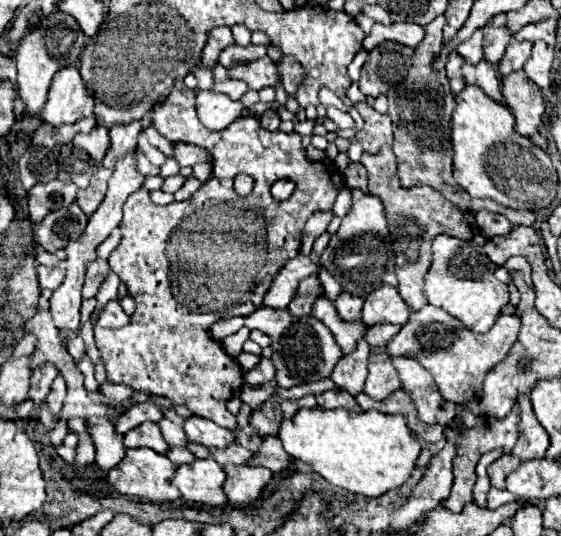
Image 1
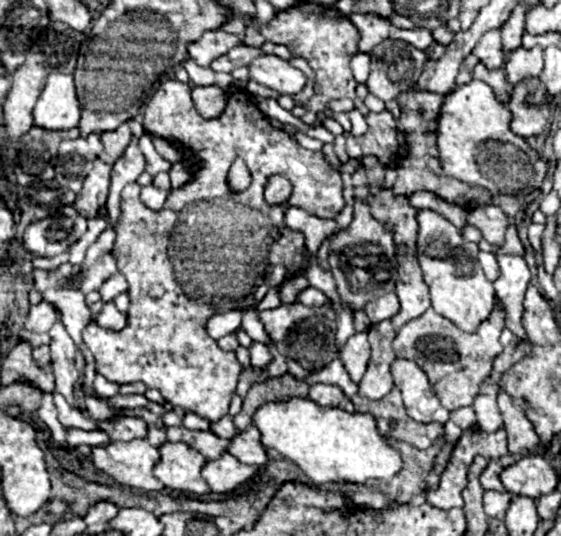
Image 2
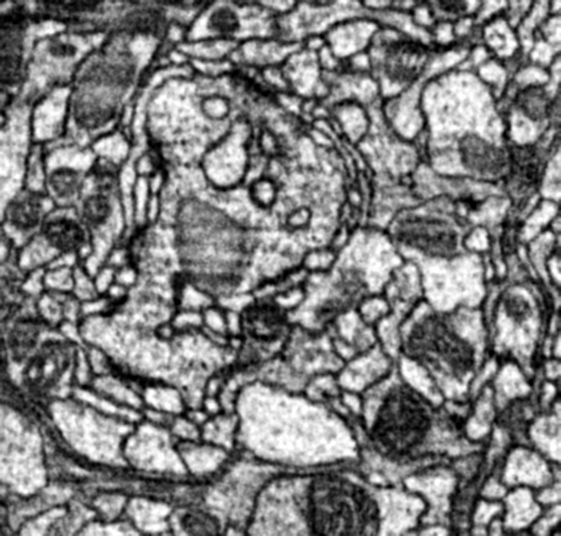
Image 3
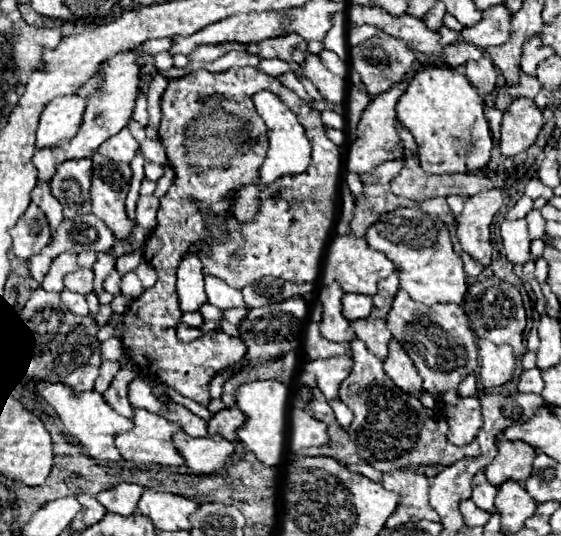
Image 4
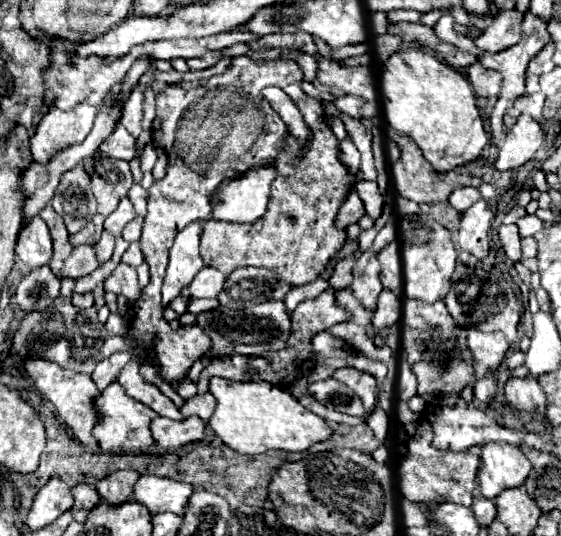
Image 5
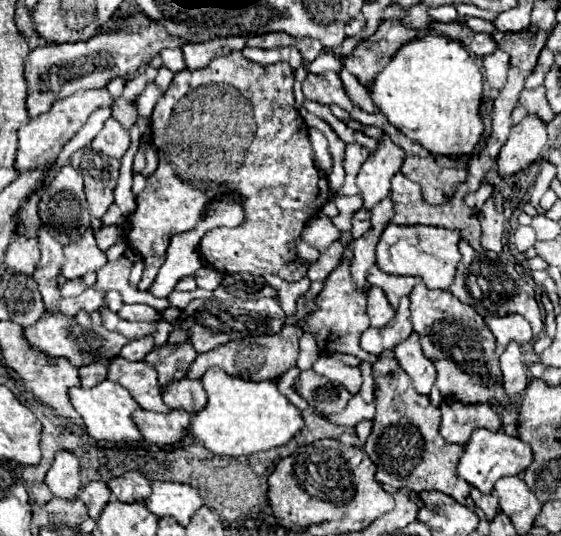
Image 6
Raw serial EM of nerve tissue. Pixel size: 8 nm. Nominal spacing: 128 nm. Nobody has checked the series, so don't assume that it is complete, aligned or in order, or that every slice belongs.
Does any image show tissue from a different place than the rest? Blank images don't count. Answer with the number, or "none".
none

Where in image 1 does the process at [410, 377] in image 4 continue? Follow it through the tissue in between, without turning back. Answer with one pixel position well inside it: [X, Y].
[417, 382]

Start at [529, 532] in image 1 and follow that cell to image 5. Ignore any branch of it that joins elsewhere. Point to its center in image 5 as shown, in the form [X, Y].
[520, 514]

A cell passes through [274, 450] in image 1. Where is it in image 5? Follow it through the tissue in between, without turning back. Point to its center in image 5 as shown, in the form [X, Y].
[202, 406]

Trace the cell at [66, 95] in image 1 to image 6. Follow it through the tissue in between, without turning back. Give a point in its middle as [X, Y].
[41, 140]

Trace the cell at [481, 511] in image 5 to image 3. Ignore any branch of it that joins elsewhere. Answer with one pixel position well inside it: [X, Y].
[493, 489]

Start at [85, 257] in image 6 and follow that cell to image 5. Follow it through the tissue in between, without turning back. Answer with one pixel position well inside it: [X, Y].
[82, 263]

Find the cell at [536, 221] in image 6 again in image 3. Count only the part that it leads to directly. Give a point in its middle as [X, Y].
[542, 248]

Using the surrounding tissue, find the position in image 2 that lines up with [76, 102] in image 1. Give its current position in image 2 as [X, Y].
[74, 100]

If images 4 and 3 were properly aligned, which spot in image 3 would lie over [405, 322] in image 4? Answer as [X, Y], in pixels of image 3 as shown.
[419, 324]

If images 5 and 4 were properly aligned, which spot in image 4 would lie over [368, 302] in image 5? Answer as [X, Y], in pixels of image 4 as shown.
[334, 299]

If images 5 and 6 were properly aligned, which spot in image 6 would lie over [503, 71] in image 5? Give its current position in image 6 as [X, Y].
[513, 57]

